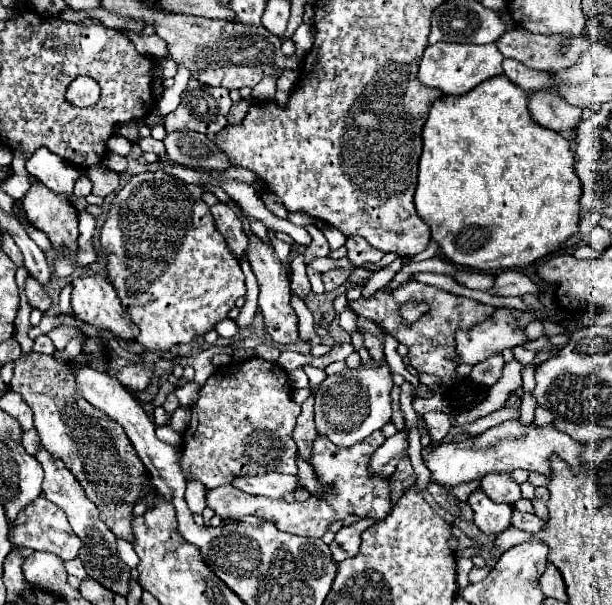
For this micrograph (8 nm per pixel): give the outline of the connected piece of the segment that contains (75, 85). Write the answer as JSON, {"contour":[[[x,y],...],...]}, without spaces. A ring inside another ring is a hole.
{"contour":[[[88,75],[75,79],[67,89],[67,101],[77,107],[89,107],[97,103],[97,99],[99,99],[99,85],[93,83],[93,79]]]}

